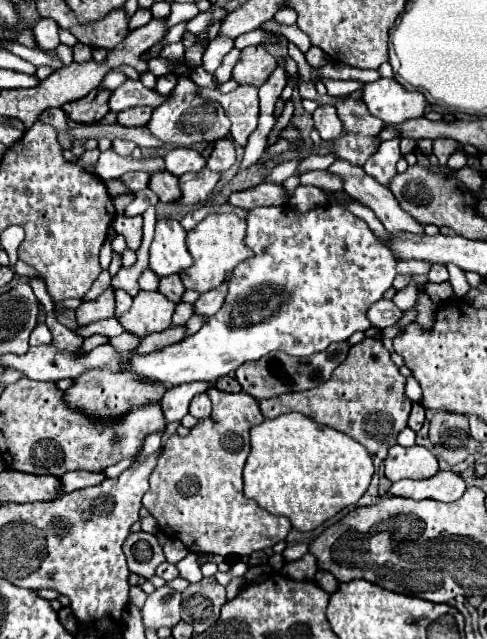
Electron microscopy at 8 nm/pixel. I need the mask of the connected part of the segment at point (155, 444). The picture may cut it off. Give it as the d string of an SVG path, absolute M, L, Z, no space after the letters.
M160 432L148 436L144 442L140 455L135 459L133 464L143 463L144 459L147 459L149 454L158 451L162 446L161 437L162 434Z

